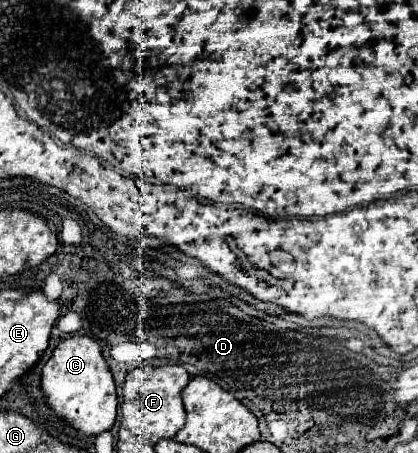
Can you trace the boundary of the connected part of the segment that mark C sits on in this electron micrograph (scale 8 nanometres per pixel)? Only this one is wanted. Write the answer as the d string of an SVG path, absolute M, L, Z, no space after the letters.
M70 335L58 343L42 369L42 391L54 413L86 435L100 435L116 421L116 383L102 357L100 343L88 335Z

